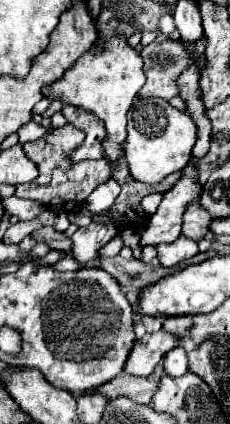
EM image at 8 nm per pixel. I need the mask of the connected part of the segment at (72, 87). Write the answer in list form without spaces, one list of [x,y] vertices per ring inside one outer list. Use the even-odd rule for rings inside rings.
[[[114,35],[94,43],[78,61],[52,85],[42,89],[42,97],[48,101],[60,101],[62,105],[74,103],[74,107],[84,109],[104,121],[108,137],[104,141],[106,157],[116,163],[124,159],[122,143],[126,139],[126,113],[132,107],[134,97],[140,93],[146,75],[142,71],[140,53],[128,45],[126,35]]]

